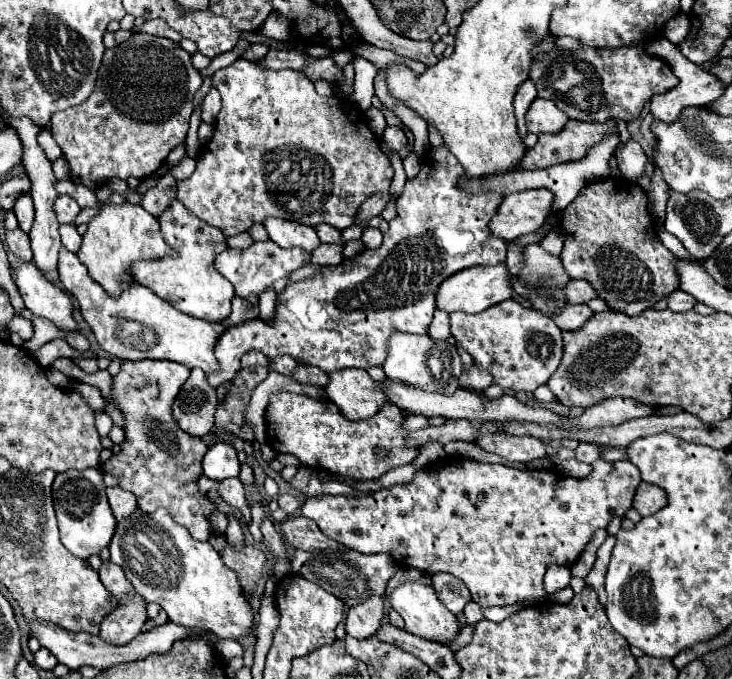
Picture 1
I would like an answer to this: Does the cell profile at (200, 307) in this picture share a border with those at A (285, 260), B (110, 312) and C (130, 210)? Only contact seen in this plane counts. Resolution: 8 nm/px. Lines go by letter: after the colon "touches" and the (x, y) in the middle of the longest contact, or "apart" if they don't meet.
A: touches (222, 274)
B: touches (172, 304)
C: touches (157, 258)

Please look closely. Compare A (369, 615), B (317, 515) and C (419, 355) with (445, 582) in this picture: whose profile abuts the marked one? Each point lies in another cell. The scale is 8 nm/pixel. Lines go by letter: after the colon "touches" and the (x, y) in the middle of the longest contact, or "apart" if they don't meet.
A: apart
B: touches (457, 579)
C: apart

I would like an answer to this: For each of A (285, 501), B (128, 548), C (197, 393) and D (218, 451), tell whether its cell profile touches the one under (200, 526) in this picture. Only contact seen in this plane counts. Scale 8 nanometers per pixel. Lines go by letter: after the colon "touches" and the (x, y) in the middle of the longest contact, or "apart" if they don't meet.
A: apart
B: touches (174, 520)
C: touches (174, 418)
D: touches (202, 459)

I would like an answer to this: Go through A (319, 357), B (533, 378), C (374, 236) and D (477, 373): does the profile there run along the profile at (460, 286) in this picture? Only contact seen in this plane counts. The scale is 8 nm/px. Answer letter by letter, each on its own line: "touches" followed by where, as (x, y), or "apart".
A: touches (460, 271)
B: touches (481, 310)
C: apart
D: apart

